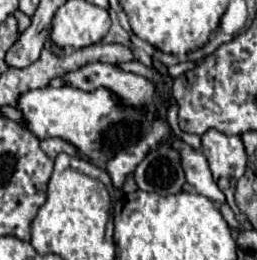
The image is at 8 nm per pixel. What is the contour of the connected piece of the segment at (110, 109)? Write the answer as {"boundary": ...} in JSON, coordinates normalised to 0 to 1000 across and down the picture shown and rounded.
{"boundary":[[[183,331],[152,346],[113,346],[74,377],[74,423],[105,454],[105,492],[144,531],[214,523],[276,546],[323,608],[339,608],[354,631],[370,631],[377,646],[409,654],[432,677],[447,731],[479,723],[494,677],[525,662],[525,646],[556,623],[580,577],[611,577],[611,562],[658,546],[665,562],[689,562],[689,577],[704,577],[704,638],[720,654],[728,700],[759,715],[759,731],[805,754],[813,769],[844,785],[875,777],[875,746],[844,723],[821,654],[805,638],[805,615],[774,577],[720,554],[673,508],[665,477],[642,454],[626,454],[619,438],[580,446],[580,423],[564,408],[525,415],[471,400],[463,377],[416,338],[377,338],[354,354],[284,331],[237,331],[237,338]]]}

